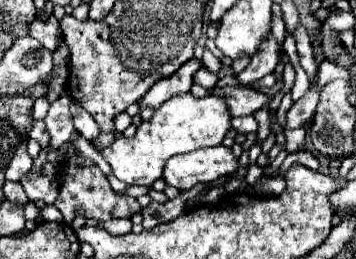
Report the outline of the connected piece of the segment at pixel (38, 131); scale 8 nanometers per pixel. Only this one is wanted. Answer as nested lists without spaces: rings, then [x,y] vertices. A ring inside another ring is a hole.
[[[37,120],[37,124],[33,126],[33,132],[31,132],[31,138],[39,142],[41,150],[47,150],[49,148],[49,132],[47,132],[43,120]]]

